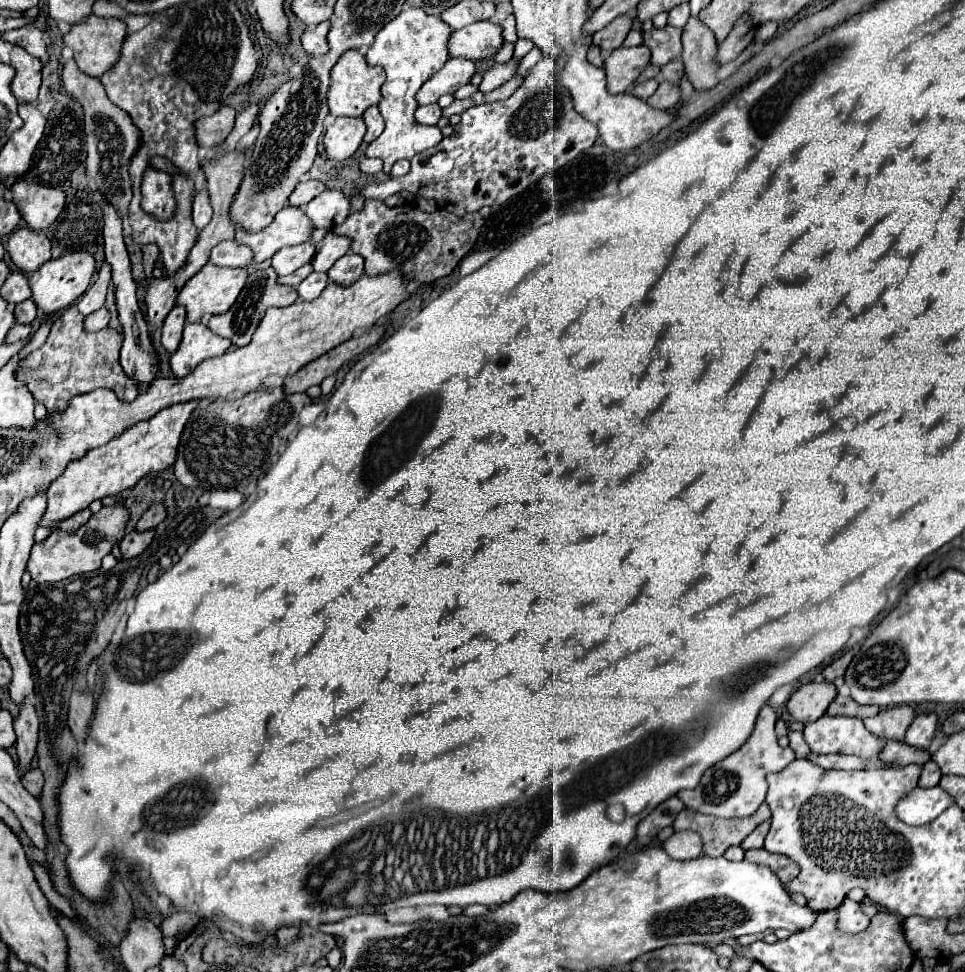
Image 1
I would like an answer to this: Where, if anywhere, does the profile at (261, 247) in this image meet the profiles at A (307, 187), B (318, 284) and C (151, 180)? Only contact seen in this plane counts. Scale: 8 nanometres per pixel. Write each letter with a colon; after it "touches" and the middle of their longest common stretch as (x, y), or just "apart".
A: touches (295, 205)
B: apart
C: apart

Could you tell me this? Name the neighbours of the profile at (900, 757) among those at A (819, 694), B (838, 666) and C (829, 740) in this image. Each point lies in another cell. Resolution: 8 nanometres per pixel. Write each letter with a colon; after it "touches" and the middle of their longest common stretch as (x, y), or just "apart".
A: apart
B: apart
C: touches (882, 750)

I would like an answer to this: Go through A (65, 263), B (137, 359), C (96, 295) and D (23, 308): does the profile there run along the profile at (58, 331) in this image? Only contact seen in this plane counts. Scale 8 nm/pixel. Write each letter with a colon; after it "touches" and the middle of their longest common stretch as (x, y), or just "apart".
A: touches (69, 305)
B: touches (122, 366)
C: touches (79, 310)
D: apart

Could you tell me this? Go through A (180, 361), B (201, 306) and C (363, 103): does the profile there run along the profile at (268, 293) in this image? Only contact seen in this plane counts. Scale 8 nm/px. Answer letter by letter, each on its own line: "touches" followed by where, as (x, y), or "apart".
A: touches (220, 335)
B: touches (236, 298)
C: apart

